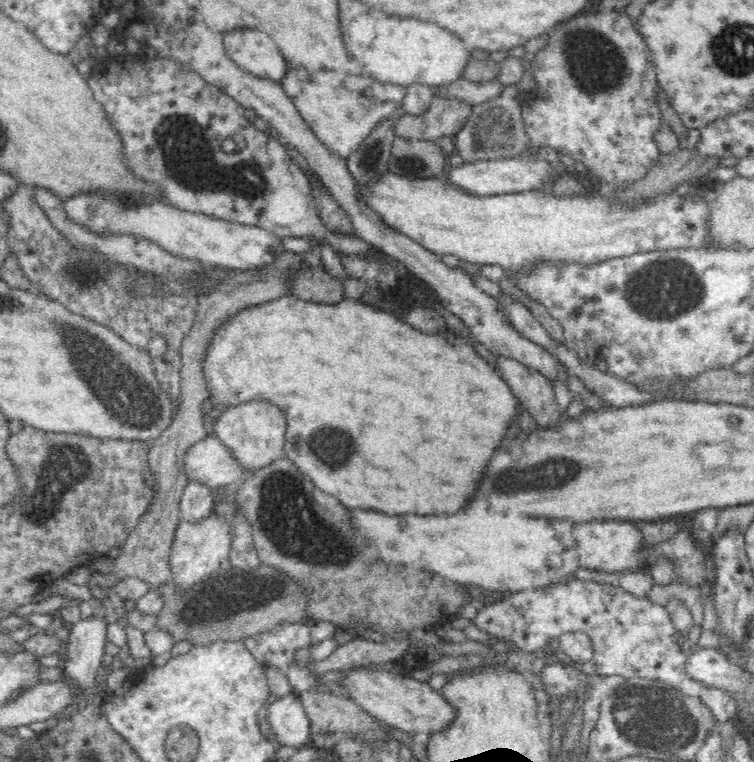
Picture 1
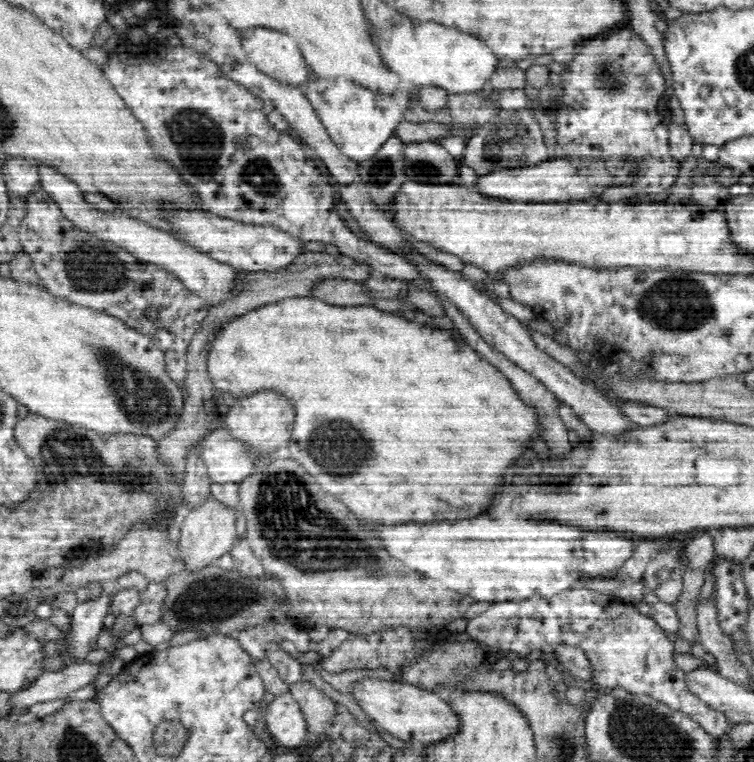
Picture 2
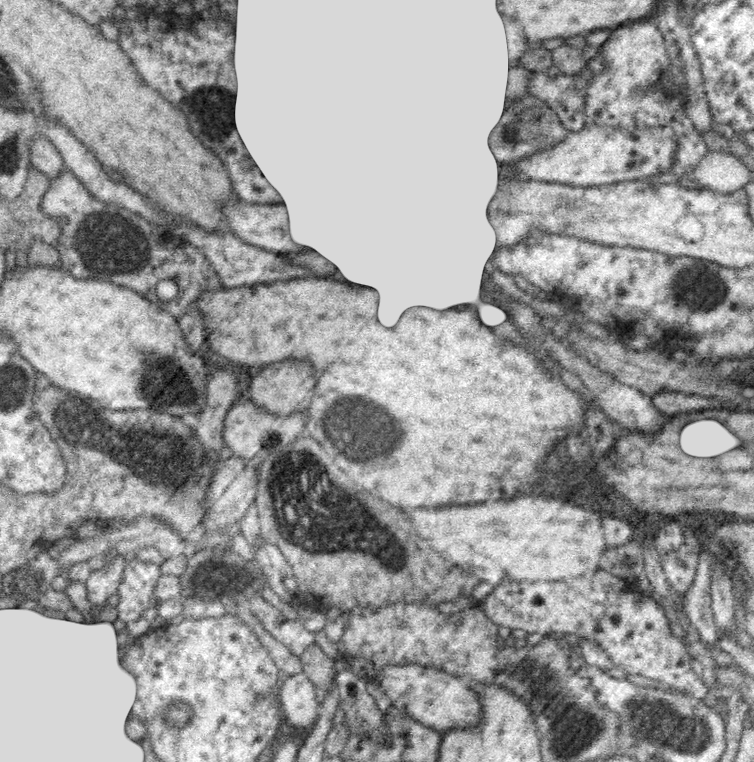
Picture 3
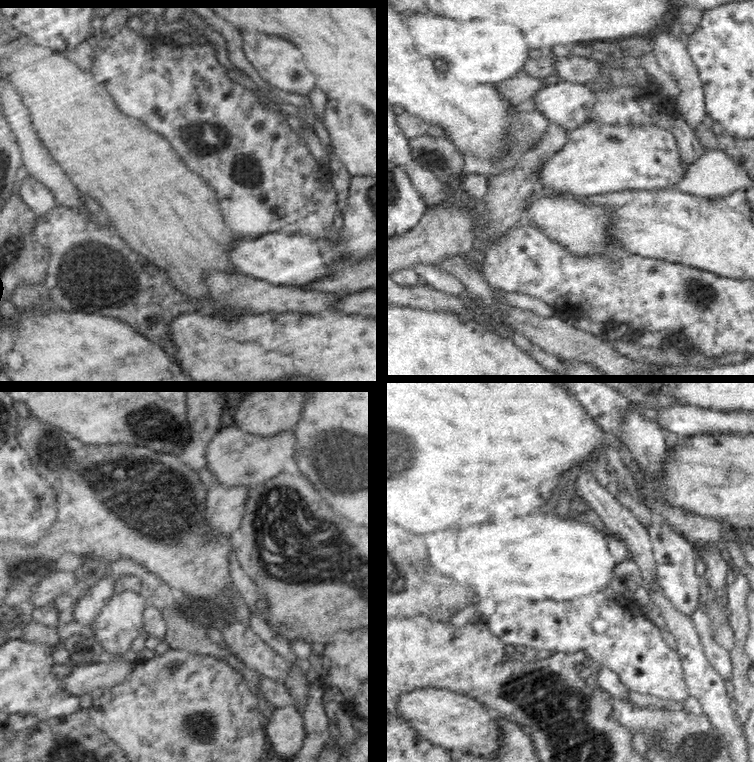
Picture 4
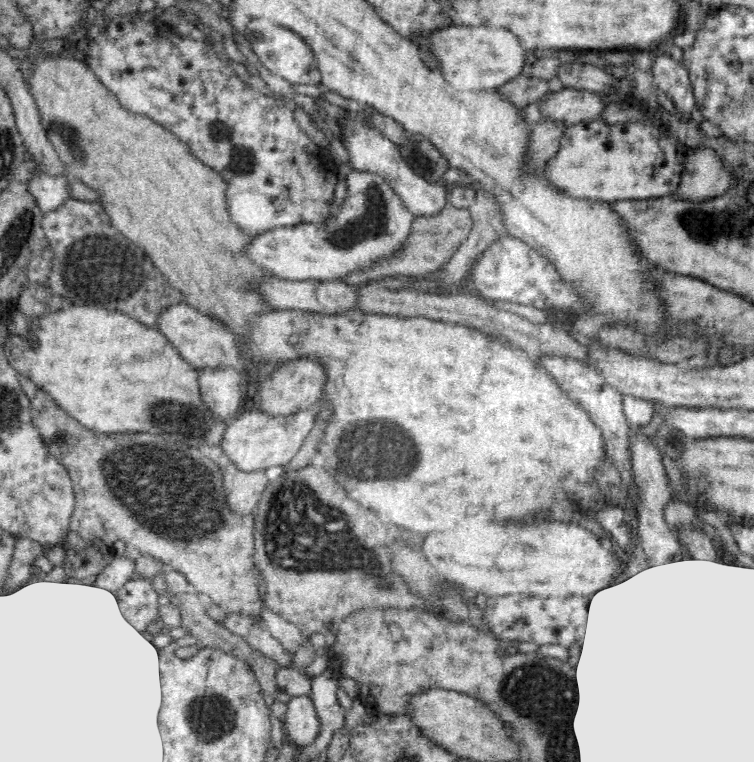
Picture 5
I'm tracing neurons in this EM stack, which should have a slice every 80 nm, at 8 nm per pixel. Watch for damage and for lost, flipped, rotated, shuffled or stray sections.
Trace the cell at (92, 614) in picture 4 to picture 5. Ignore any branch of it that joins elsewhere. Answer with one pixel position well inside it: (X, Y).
(114, 577)

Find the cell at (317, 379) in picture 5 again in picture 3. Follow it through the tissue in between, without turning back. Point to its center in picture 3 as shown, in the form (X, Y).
(285, 389)

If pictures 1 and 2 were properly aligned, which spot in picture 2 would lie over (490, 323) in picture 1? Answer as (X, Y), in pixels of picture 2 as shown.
(496, 332)

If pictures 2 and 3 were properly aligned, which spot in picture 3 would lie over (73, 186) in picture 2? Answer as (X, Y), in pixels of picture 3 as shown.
(90, 161)

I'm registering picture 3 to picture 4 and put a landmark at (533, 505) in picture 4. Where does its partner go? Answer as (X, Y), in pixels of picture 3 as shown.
(534, 487)

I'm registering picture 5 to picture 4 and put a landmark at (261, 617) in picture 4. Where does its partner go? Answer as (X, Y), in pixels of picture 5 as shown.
(271, 606)

